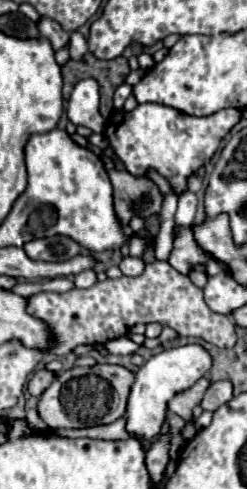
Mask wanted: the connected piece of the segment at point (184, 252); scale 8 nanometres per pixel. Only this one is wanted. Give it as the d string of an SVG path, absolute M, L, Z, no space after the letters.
M190 228L174 230L174 250L168 258L172 268L176 268L180 274L188 276L192 264L206 264L208 260L210 260L210 256L202 254L202 250L198 250L198 244L194 242Z

